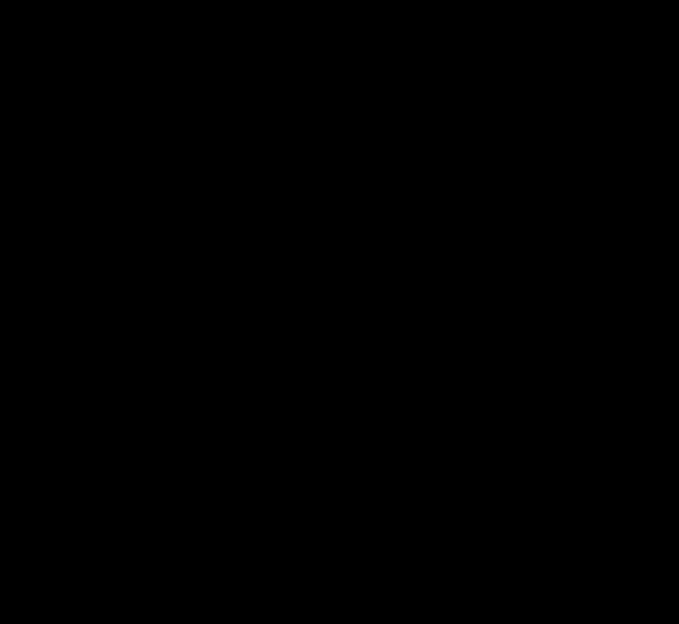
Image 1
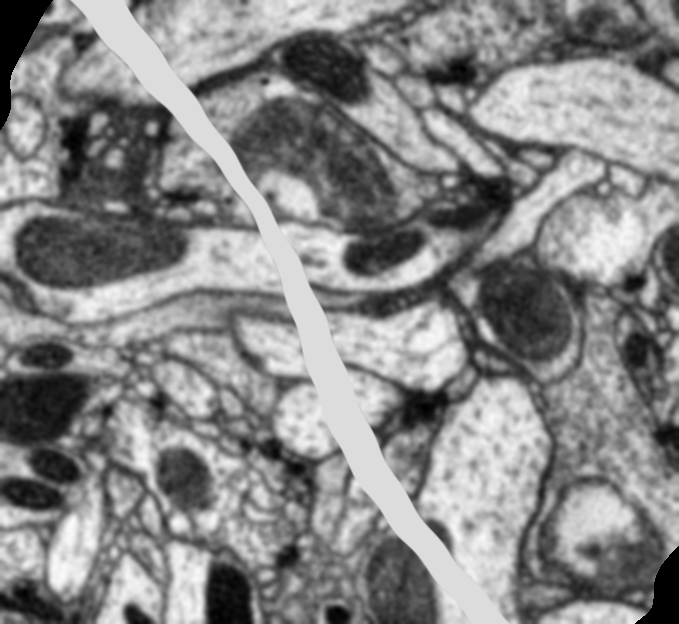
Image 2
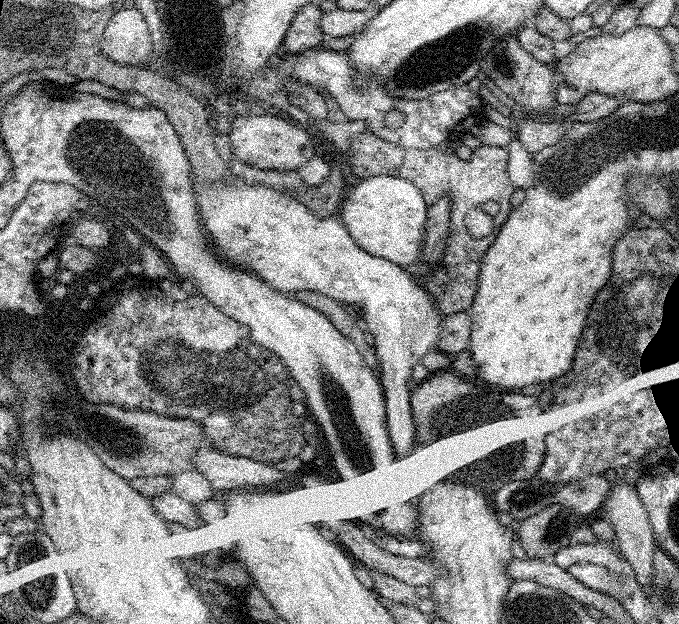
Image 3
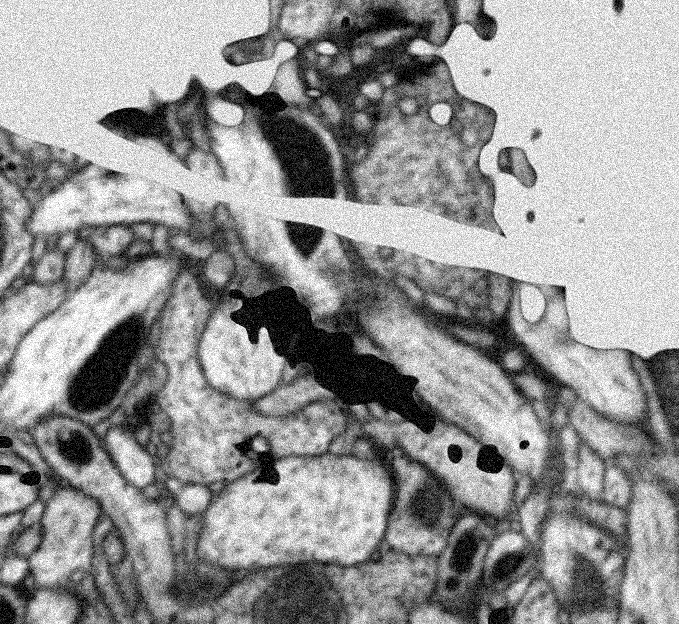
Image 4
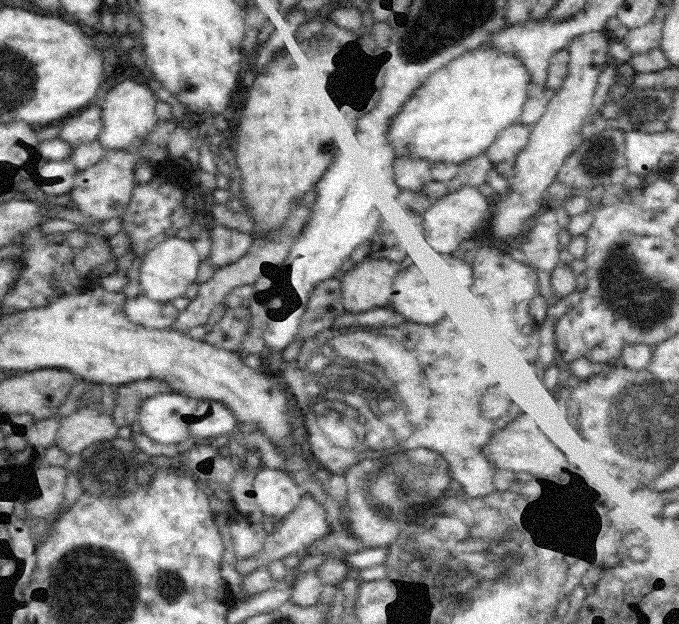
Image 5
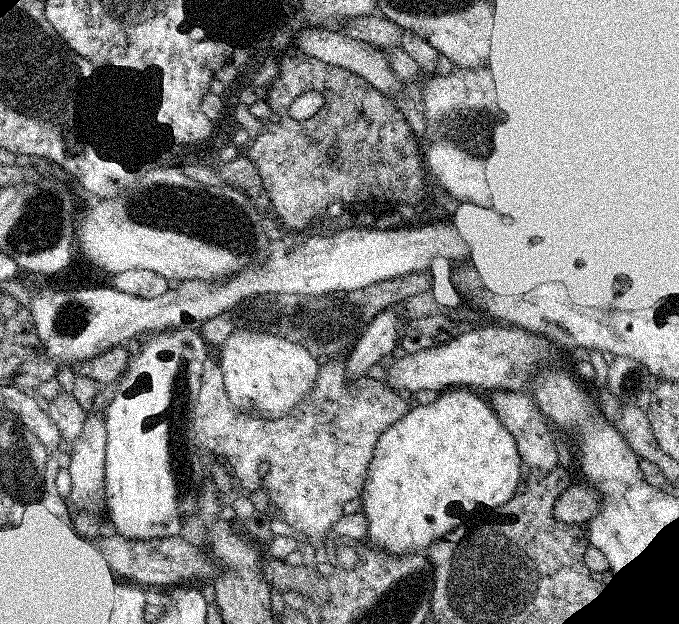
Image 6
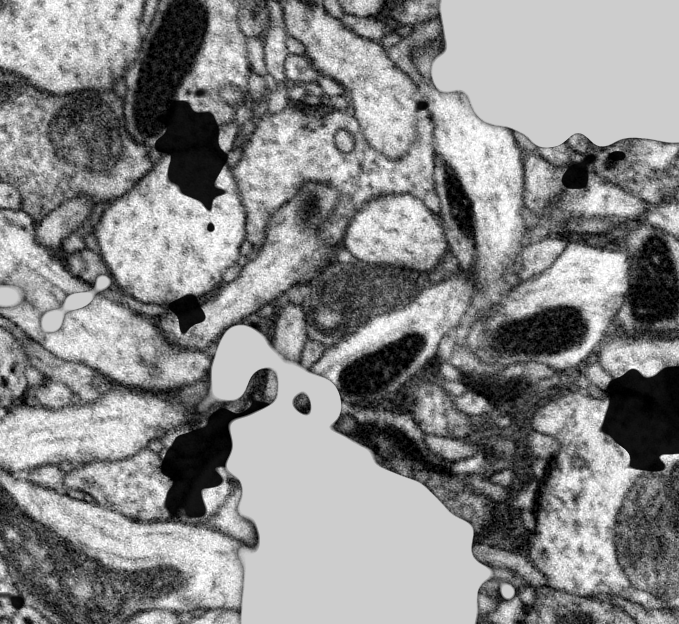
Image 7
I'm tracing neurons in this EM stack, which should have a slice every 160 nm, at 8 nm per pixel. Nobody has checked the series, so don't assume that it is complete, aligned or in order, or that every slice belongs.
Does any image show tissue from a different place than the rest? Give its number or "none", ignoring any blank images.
5

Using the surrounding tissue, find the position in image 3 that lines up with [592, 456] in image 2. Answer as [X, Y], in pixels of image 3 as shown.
[612, 380]

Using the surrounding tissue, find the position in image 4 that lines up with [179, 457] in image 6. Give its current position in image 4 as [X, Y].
[118, 348]

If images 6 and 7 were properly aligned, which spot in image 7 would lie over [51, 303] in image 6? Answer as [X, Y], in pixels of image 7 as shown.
[604, 196]

